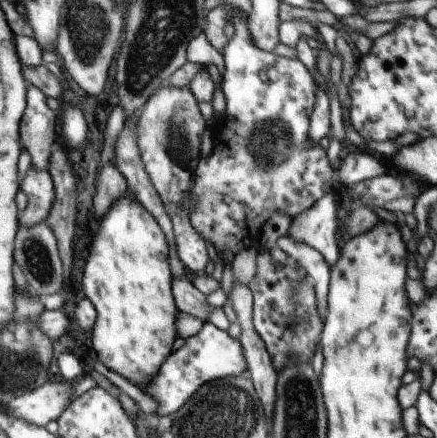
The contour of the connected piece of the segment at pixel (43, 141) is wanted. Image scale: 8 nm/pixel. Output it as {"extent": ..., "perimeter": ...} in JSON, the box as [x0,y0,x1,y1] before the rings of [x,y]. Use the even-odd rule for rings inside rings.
{"extent":[20,85,56,173],"perimeter":[[[28,85],[28,109],[20,131],[22,144],[31,156],[31,166],[49,173],[56,140],[56,110],[45,93],[34,85]]]}

